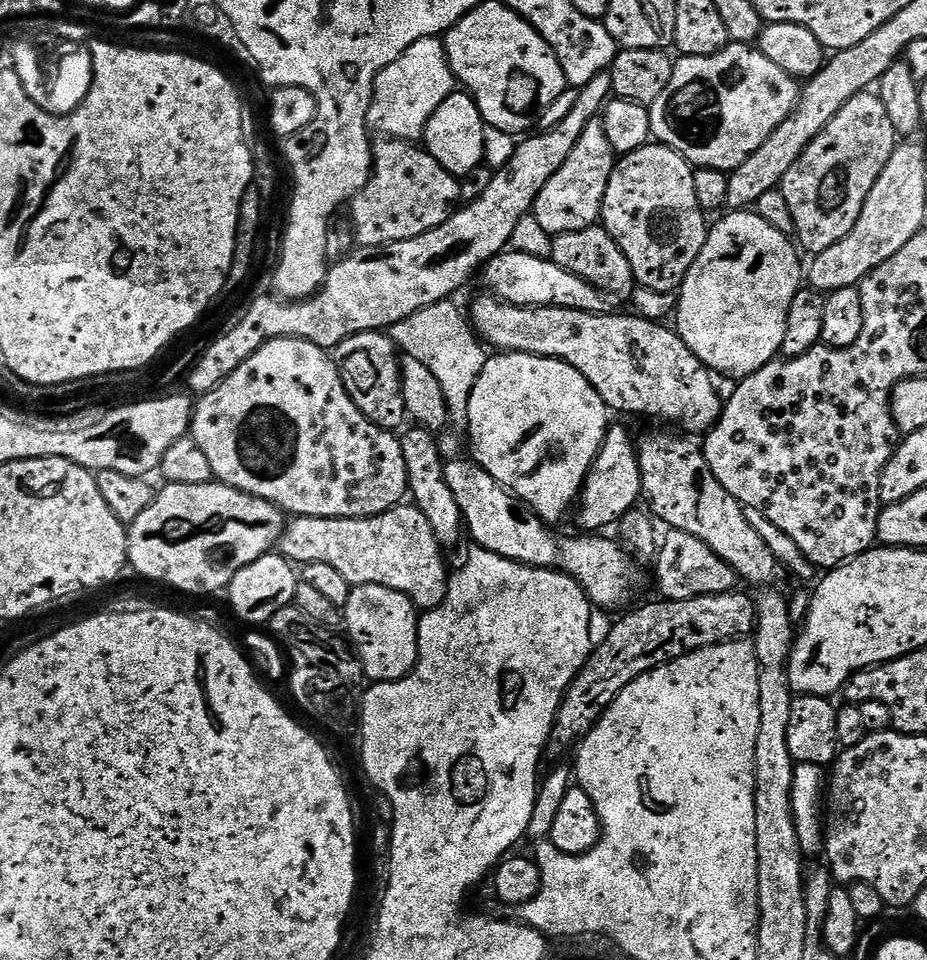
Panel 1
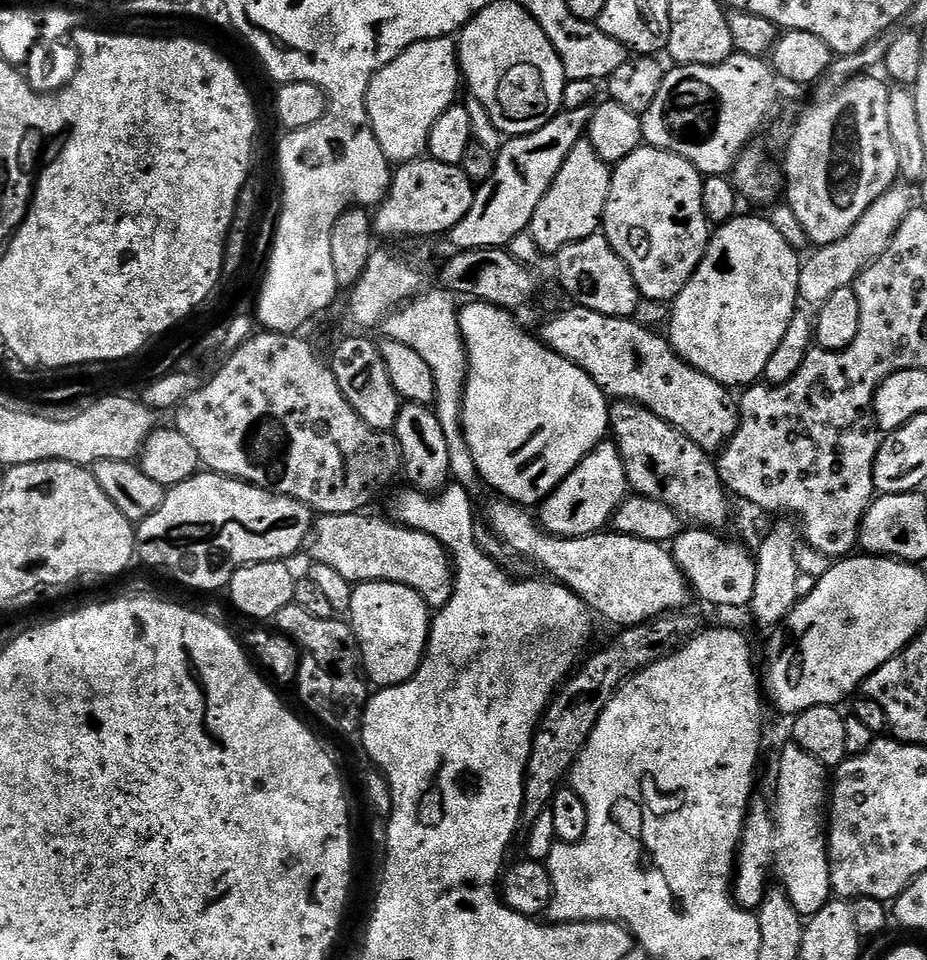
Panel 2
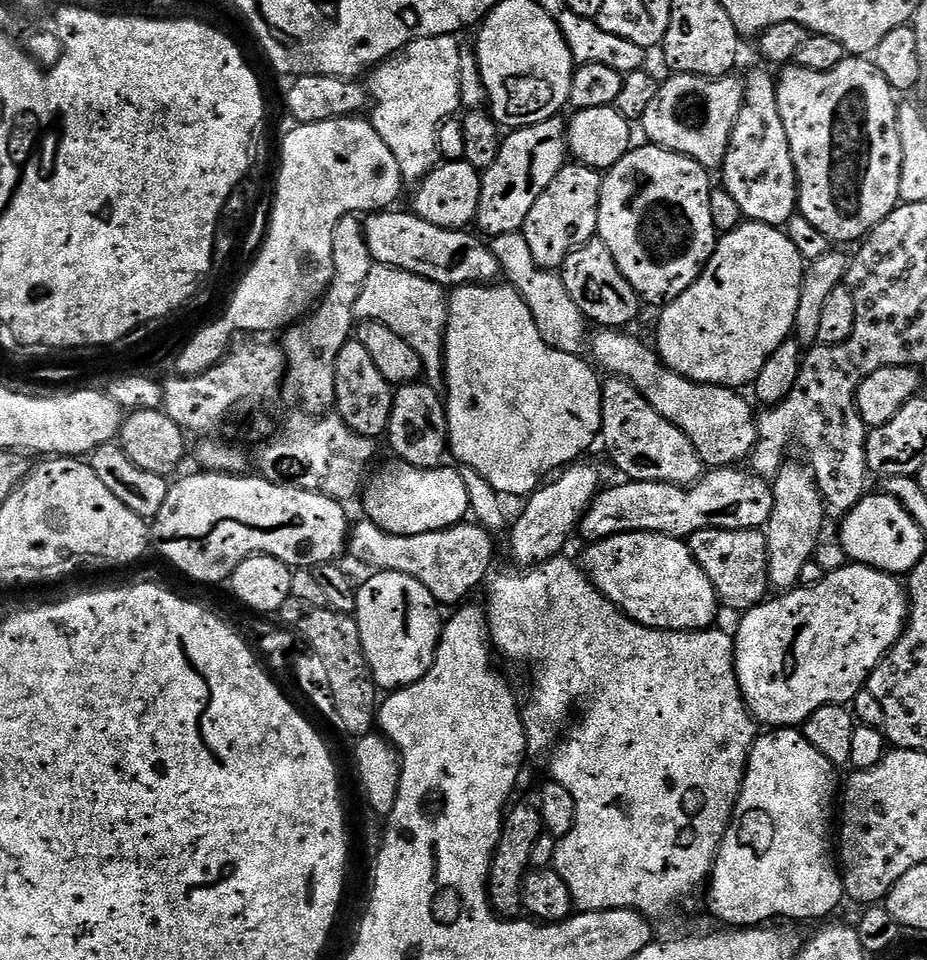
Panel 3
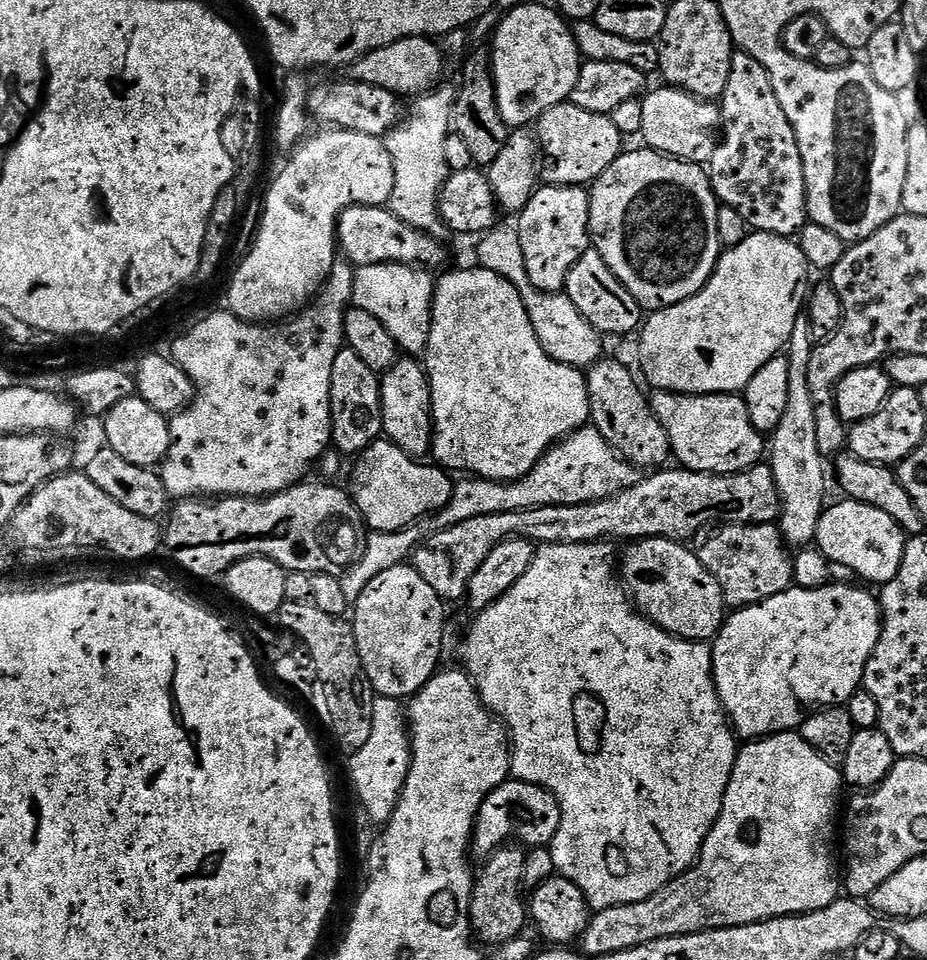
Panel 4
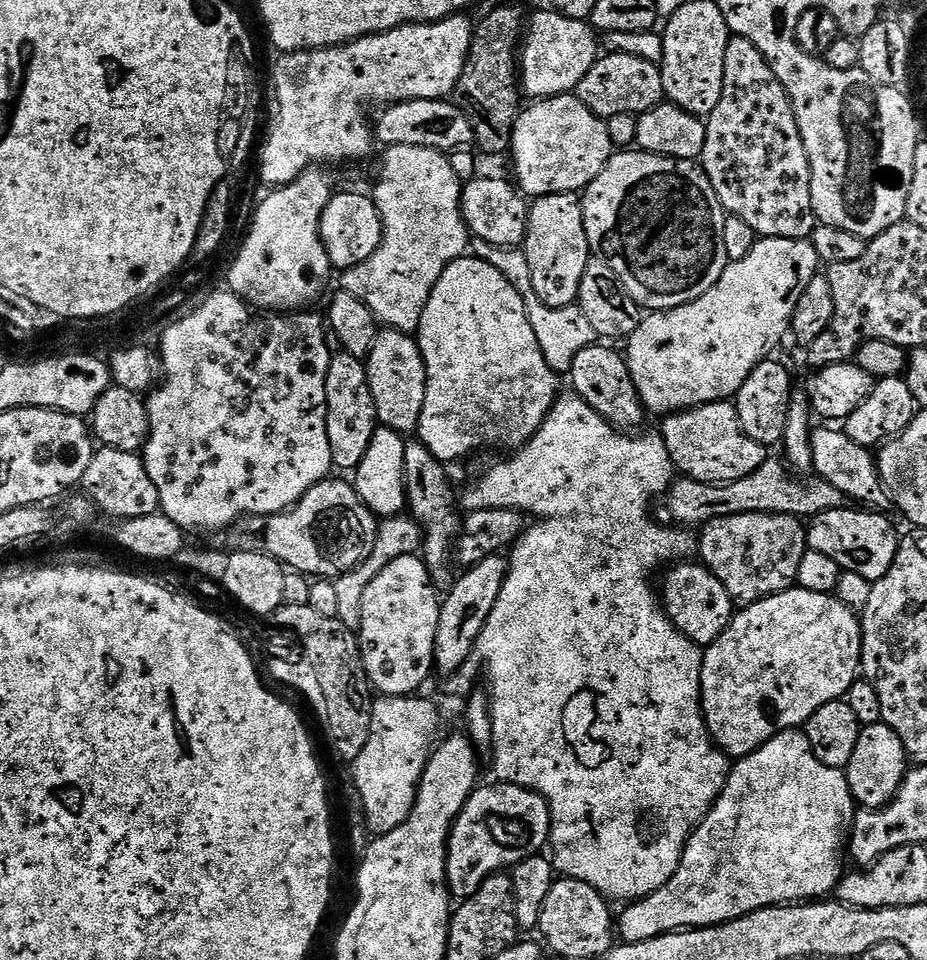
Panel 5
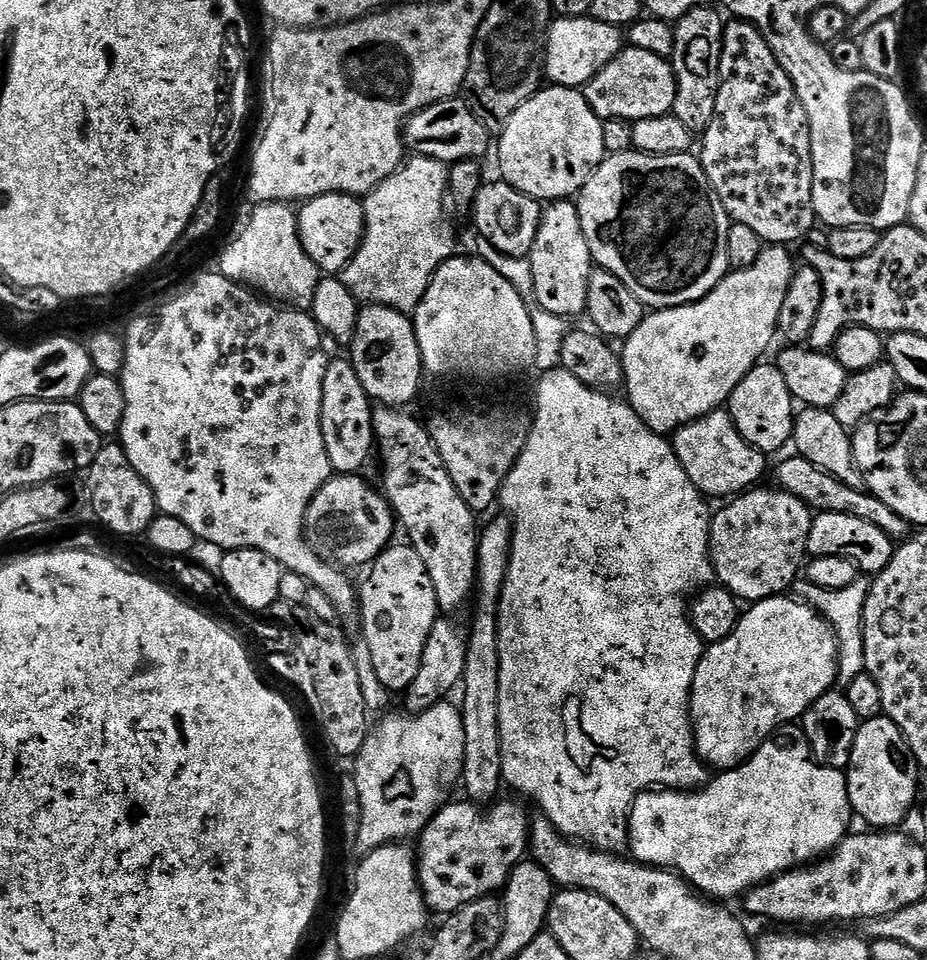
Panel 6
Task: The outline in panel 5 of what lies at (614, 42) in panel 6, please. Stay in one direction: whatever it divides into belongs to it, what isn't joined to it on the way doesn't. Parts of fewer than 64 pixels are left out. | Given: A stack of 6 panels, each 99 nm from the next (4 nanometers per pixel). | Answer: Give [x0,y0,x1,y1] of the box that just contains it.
[518,12,598,101]

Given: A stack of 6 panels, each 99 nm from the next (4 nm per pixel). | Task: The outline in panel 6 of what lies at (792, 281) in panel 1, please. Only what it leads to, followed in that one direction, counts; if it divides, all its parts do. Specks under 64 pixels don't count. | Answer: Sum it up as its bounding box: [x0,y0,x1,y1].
[622,246,798,438]

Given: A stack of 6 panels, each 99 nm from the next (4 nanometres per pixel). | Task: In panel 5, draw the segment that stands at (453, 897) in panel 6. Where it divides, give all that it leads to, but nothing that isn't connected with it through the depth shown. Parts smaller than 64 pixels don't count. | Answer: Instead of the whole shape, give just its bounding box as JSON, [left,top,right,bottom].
[444,783,552,898]

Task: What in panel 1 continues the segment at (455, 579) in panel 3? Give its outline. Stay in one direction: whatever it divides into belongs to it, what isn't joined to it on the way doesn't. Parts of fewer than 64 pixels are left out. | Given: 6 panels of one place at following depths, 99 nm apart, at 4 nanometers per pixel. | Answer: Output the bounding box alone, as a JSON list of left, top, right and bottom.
[278,502,450,610]

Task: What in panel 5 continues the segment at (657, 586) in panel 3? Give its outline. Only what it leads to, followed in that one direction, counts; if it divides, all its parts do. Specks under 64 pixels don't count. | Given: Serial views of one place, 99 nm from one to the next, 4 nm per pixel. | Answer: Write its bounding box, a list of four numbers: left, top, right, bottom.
[662,562,734,646]

